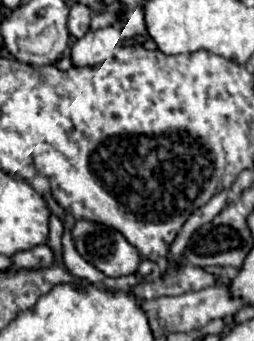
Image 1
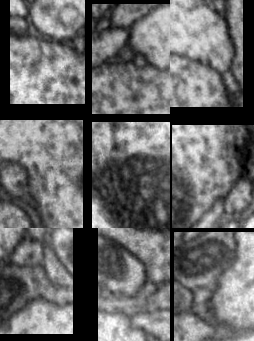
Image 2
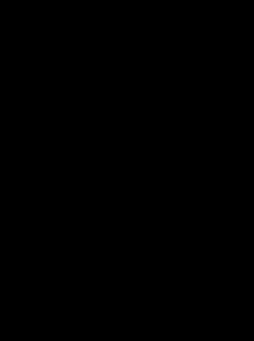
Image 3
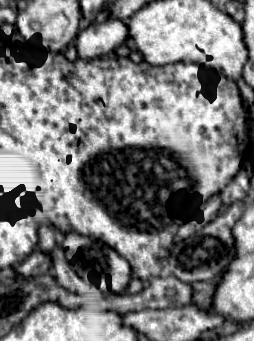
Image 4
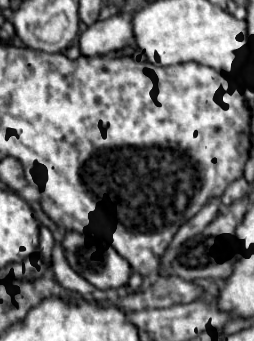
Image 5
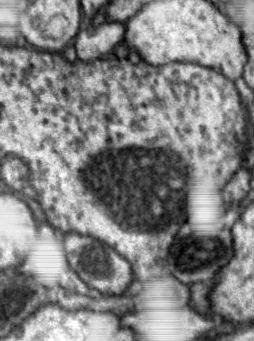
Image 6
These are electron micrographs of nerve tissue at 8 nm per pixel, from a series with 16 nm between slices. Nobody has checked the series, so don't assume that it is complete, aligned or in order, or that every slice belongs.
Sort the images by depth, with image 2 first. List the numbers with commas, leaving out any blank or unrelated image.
2, 6, 4, 5, 1

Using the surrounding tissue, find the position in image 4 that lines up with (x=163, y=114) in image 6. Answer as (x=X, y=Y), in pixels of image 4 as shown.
(x=163, y=114)

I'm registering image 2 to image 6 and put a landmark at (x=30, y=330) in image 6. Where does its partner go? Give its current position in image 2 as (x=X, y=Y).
(x=18, y=323)

